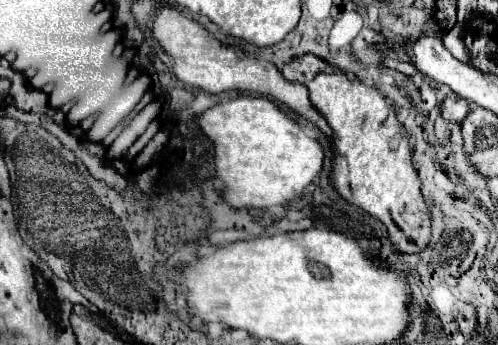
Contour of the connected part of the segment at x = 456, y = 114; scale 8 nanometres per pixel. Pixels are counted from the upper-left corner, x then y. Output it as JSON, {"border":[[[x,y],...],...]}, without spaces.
{"border":[[[450,93],[450,95],[442,101],[440,111],[442,111],[444,119],[448,119],[448,121],[462,121],[462,119],[468,115],[470,107],[468,107],[468,101],[466,101],[464,97],[458,97],[456,93]]]}

